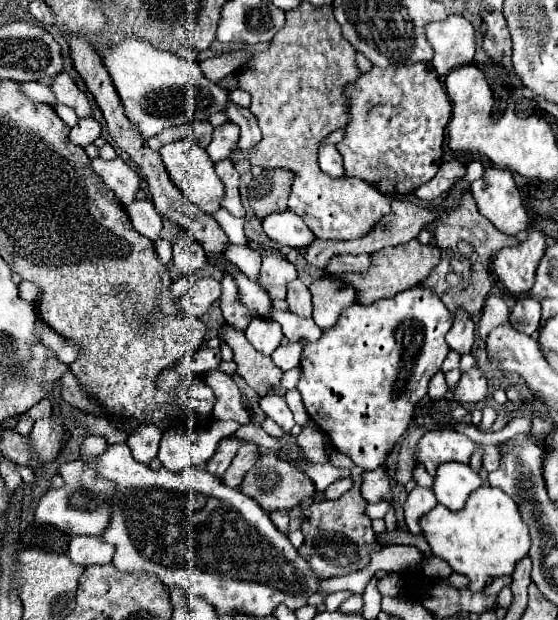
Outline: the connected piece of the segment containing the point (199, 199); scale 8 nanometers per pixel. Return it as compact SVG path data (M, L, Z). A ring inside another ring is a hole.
M185 137L183 141L167 143L165 147L159 149L159 155L163 159L167 173L169 173L171 183L187 197L187 201L197 205L203 213L215 215L221 207L223 197L225 197L225 187L223 187L223 181L219 181L219 177L215 175L213 161L209 159L207 151L199 145L199 141L195 137Z

